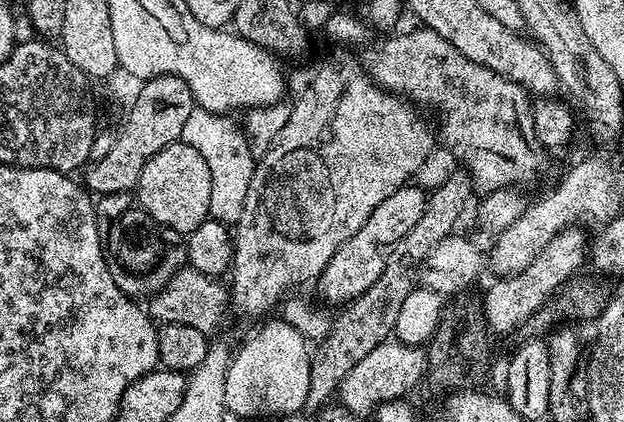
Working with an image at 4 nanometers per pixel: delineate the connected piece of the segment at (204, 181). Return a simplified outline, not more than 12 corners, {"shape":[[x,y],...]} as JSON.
{"shape":[[183,140],[145,163],[139,201],[156,226],[208,221],[213,180]]}

